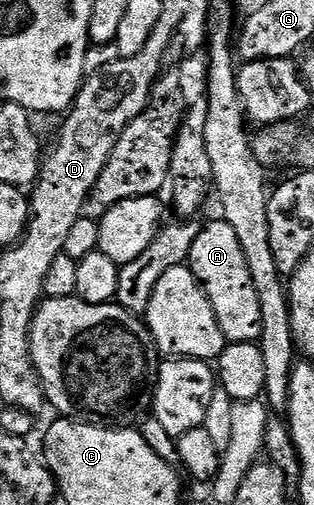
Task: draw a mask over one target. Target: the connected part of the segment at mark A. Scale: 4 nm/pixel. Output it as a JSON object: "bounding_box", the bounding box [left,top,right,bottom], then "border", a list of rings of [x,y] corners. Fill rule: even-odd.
{"bounding_box":[189,221,261,343],"border":[[[222,221],[204,226],[191,246],[189,266],[209,297],[209,305],[213,305],[224,340],[227,343],[258,343],[261,305],[257,301],[257,289],[253,289],[253,277],[249,277],[249,265],[245,265],[245,253],[241,253],[241,244],[231,226]]]}

